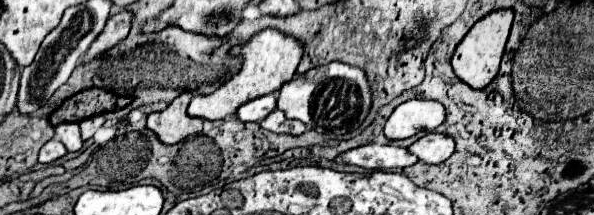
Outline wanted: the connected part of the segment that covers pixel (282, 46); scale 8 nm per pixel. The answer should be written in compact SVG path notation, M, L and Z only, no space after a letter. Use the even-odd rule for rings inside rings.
M264 28L262 32L254 34L246 44L238 44L230 48L230 56L240 60L240 70L228 78L224 84L220 84L212 94L196 94L188 106L190 116L200 116L206 120L222 120L238 110L248 100L254 100L258 96L276 92L284 82L288 82L296 74L296 66L300 64L304 54L304 42L290 38L284 32L278 32L278 28Z

